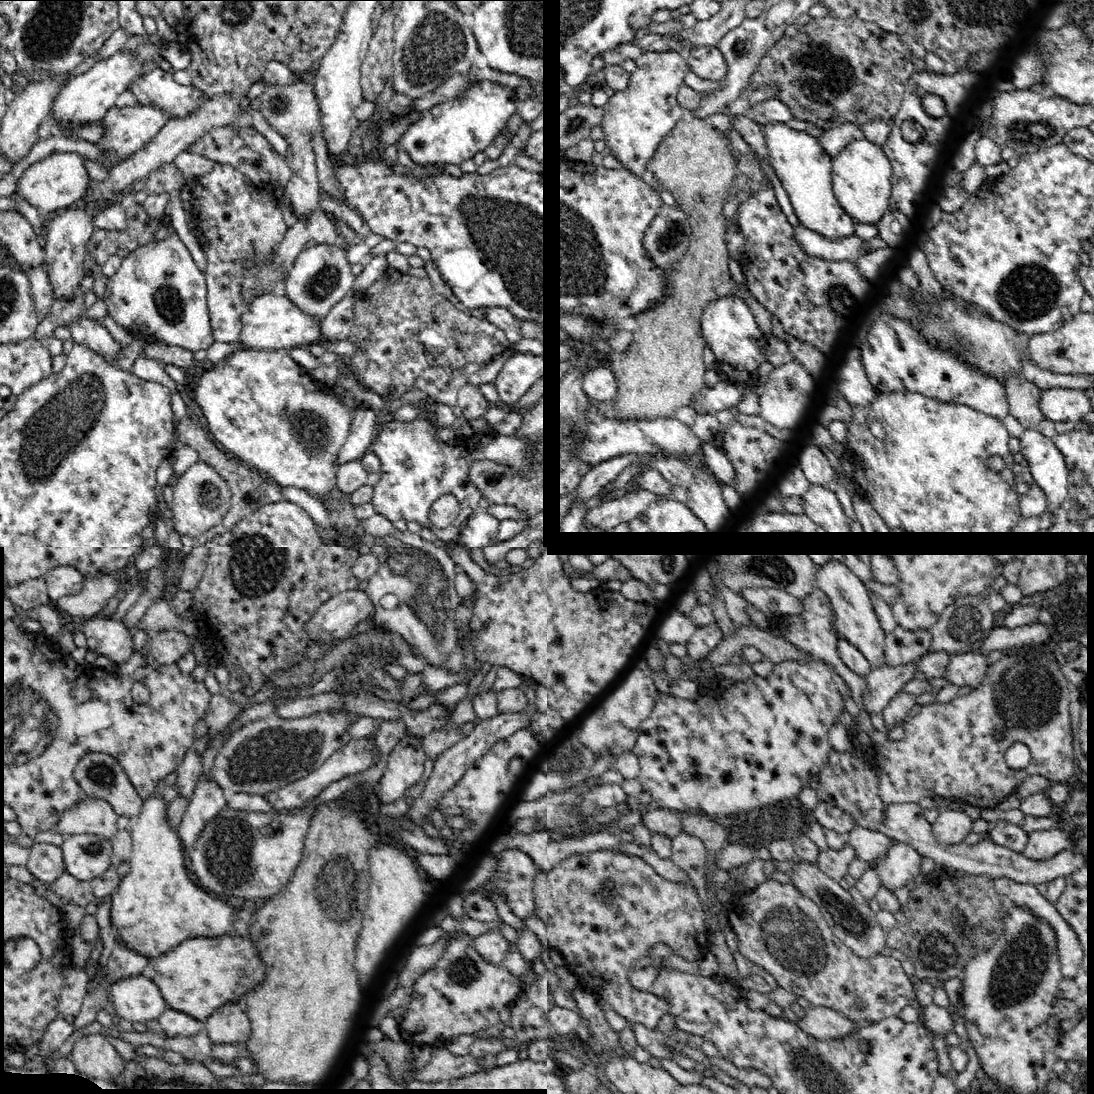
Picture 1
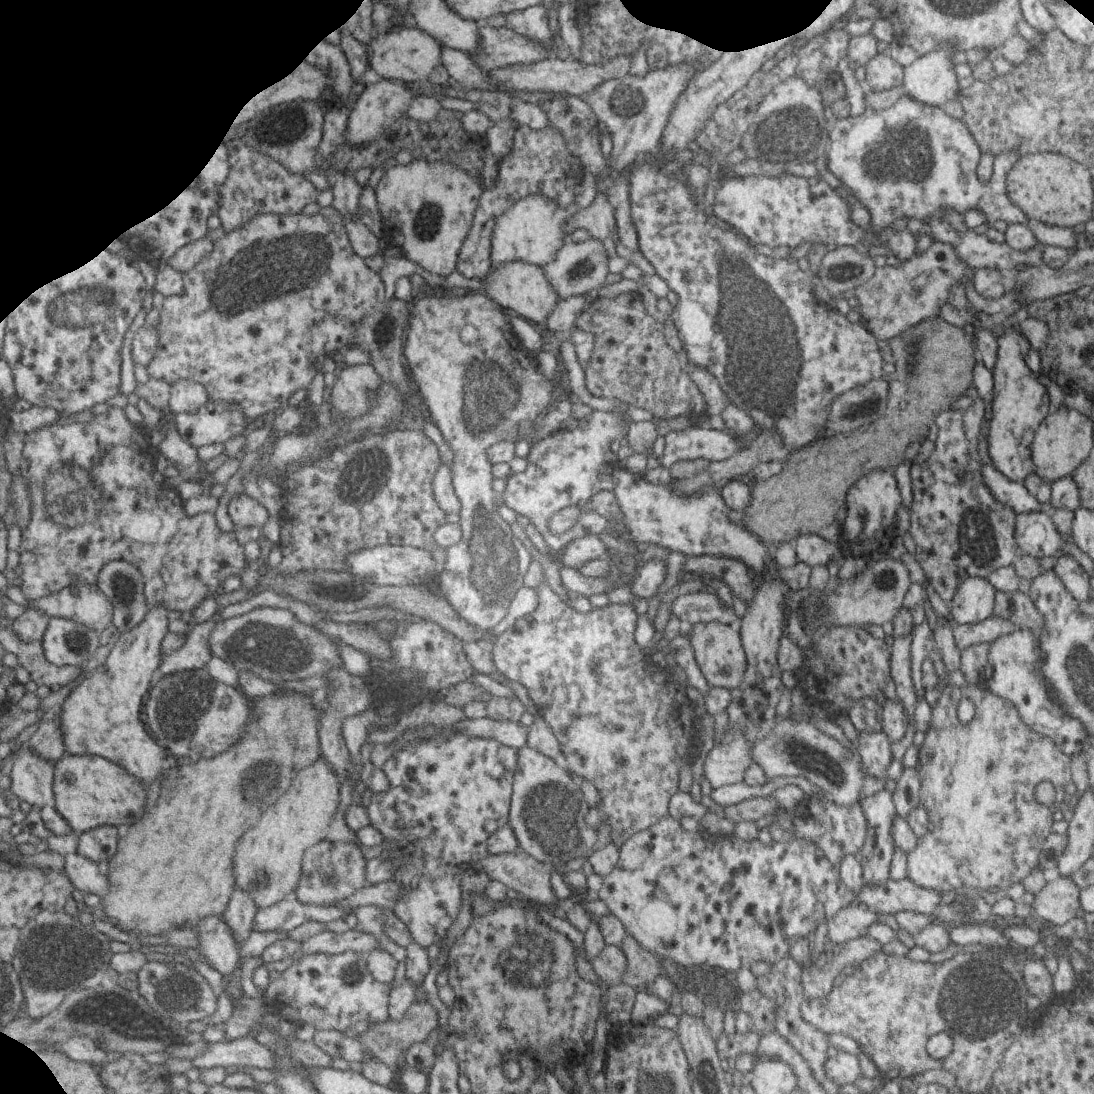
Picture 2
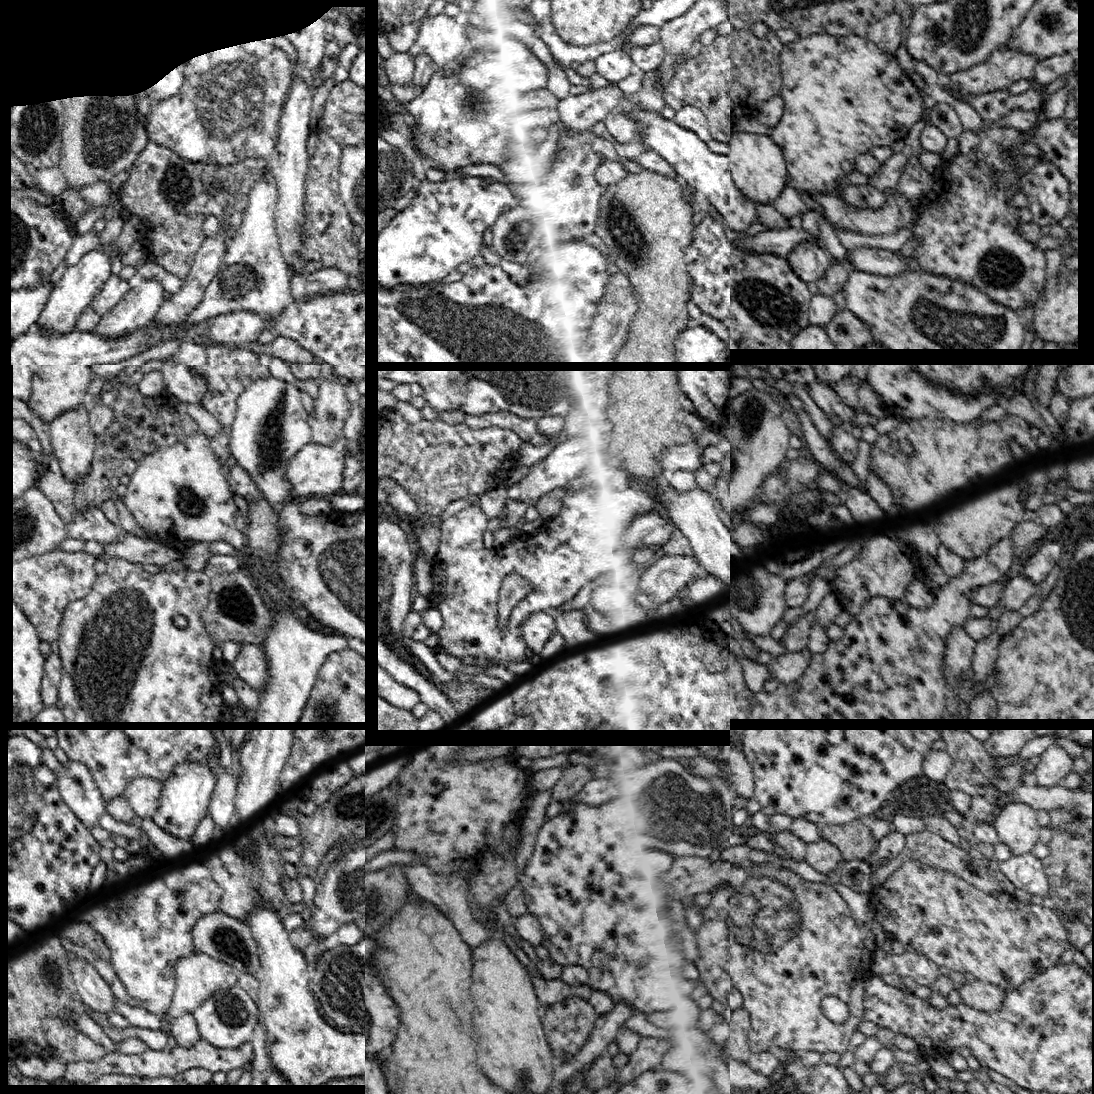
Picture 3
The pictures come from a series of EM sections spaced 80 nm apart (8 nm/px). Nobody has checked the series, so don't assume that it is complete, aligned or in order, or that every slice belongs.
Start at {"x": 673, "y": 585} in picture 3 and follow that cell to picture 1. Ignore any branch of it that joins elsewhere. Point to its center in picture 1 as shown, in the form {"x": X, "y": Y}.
{"x": 611, "y": 512}

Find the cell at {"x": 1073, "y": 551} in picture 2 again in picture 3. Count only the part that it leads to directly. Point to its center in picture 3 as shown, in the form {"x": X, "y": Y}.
{"x": 810, "y": 260}

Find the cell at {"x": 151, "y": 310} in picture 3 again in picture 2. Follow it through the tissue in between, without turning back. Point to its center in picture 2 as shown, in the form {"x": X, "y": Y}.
{"x": 500, "y": 46}

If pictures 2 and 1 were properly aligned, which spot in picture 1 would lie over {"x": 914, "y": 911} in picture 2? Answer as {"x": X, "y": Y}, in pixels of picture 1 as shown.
{"x": 922, "y": 653}

